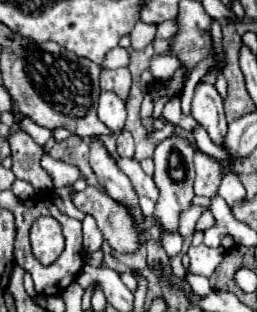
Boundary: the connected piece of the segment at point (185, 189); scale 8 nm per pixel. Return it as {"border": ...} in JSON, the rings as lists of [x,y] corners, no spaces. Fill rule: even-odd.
{"border":[[[172,133],[170,139],[164,139],[156,145],[154,149],[154,165],[156,165],[156,171],[154,171],[154,181],[156,185],[160,187],[160,199],[156,201],[156,217],[160,219],[160,227],[150,227],[148,233],[160,241],[160,231],[162,229],[172,229],[176,231],[178,227],[178,213],[182,209],[188,209],[190,203],[192,203],[192,197],[194,197],[194,191],[192,191],[192,183],[194,183],[194,163],[192,163],[192,155],[194,155],[194,147],[192,143],[182,137],[180,133]],[[172,151],[176,151],[178,155],[178,161],[172,163],[170,155]]]}

